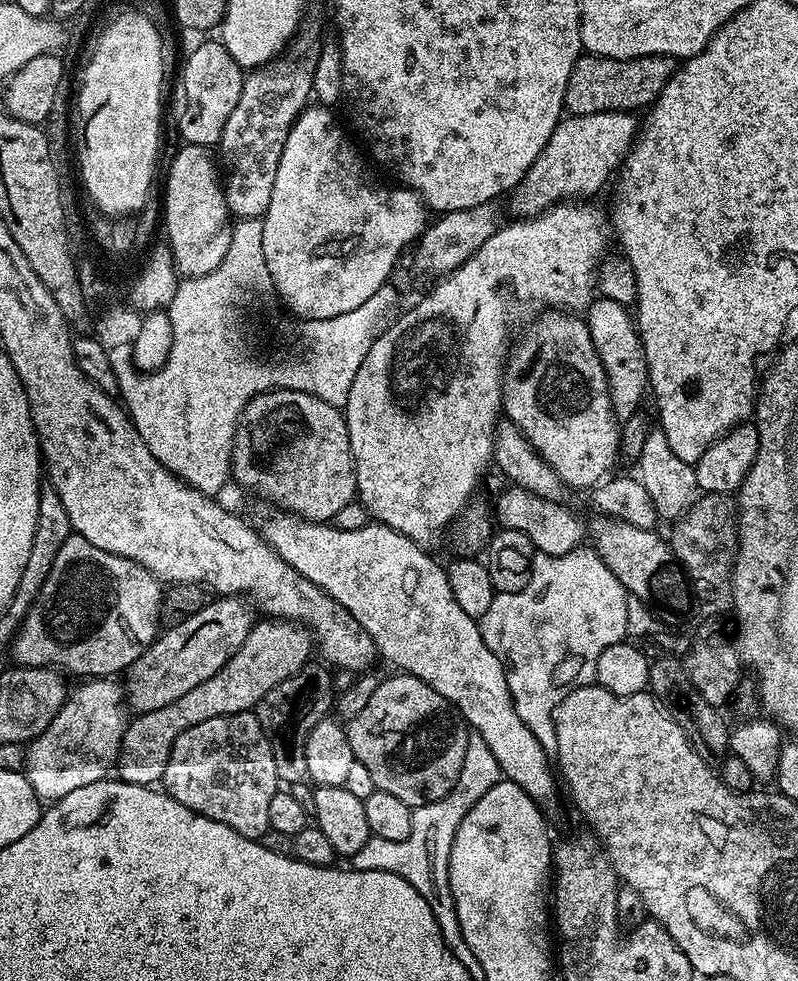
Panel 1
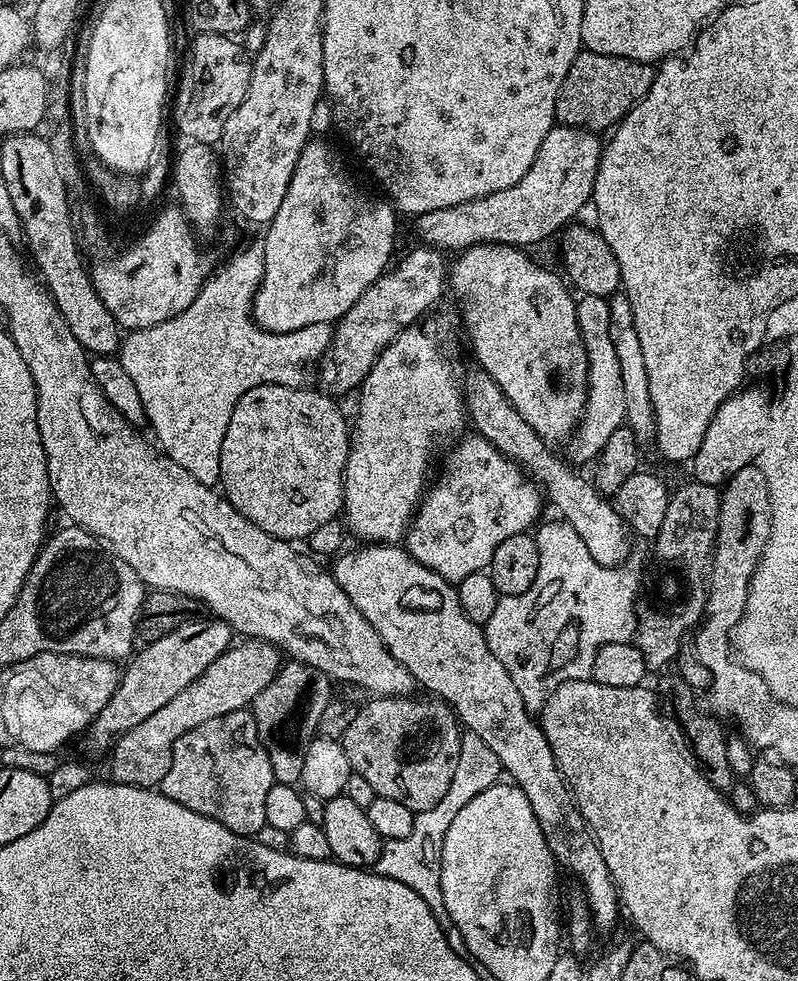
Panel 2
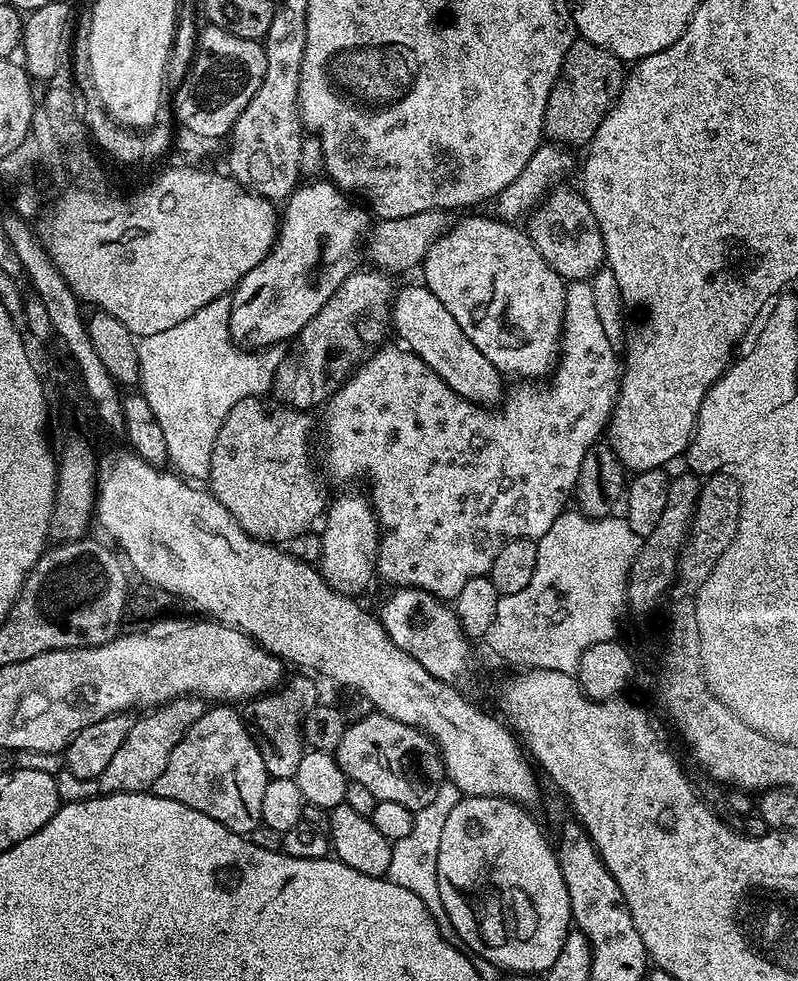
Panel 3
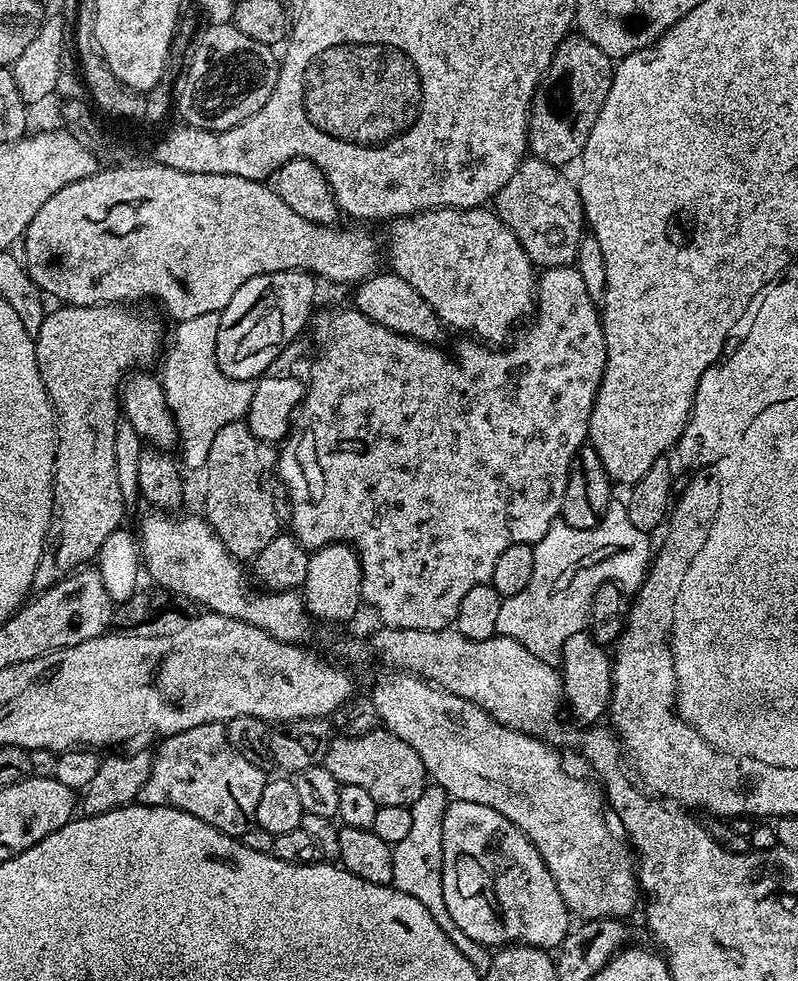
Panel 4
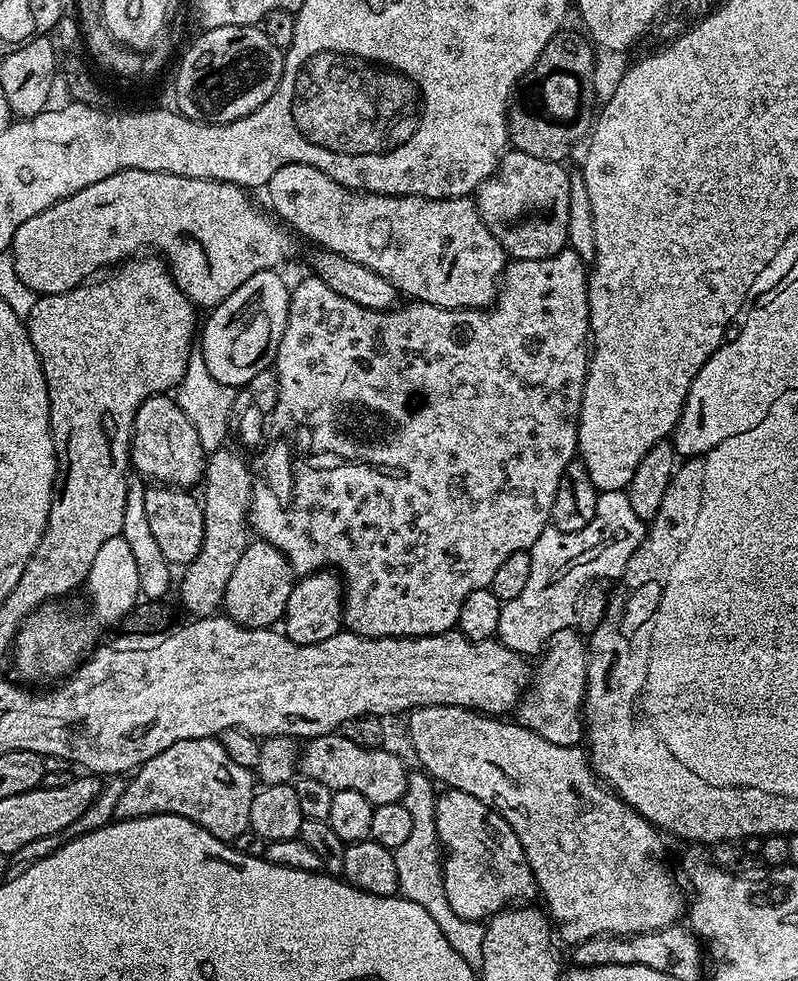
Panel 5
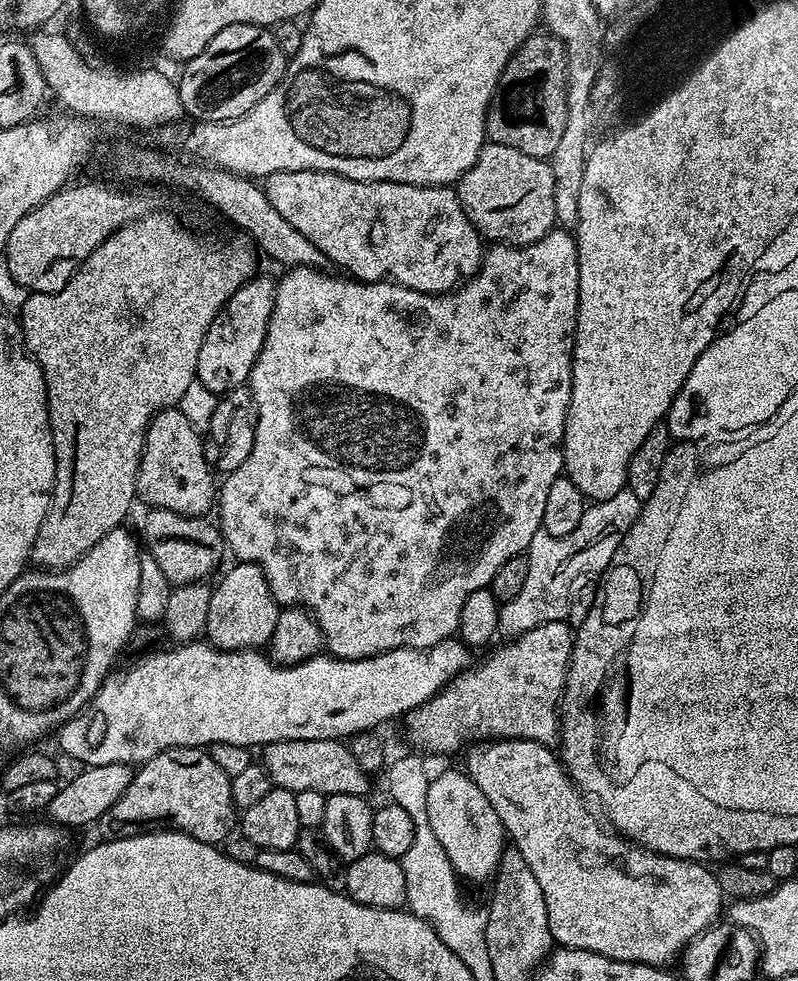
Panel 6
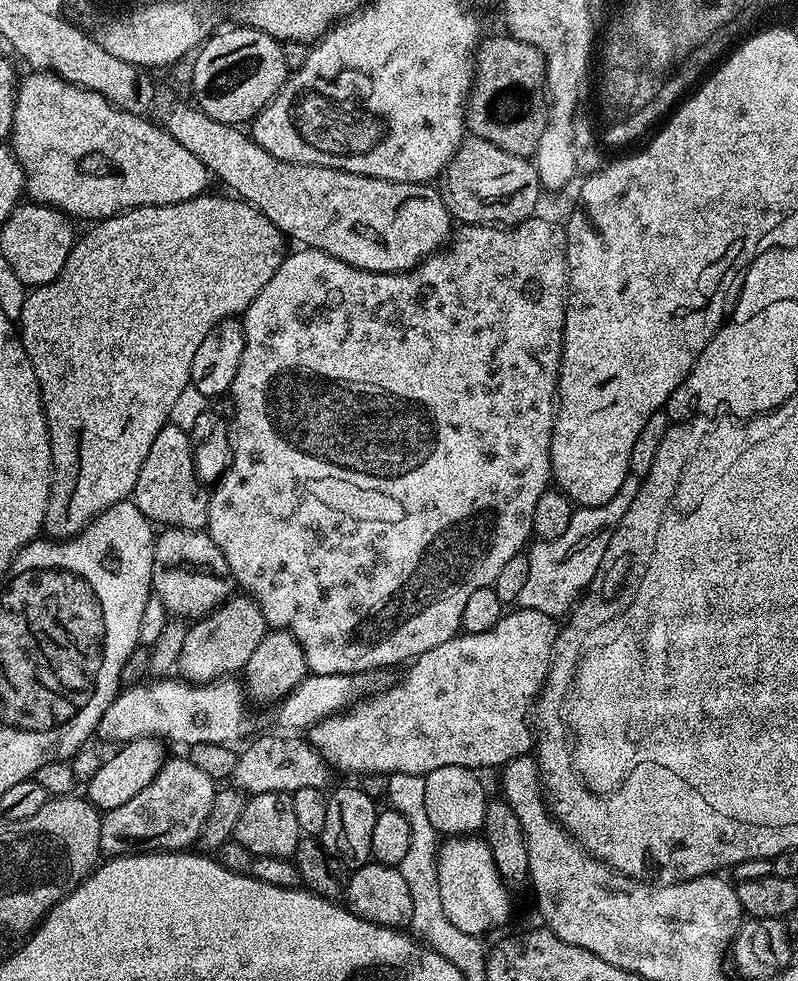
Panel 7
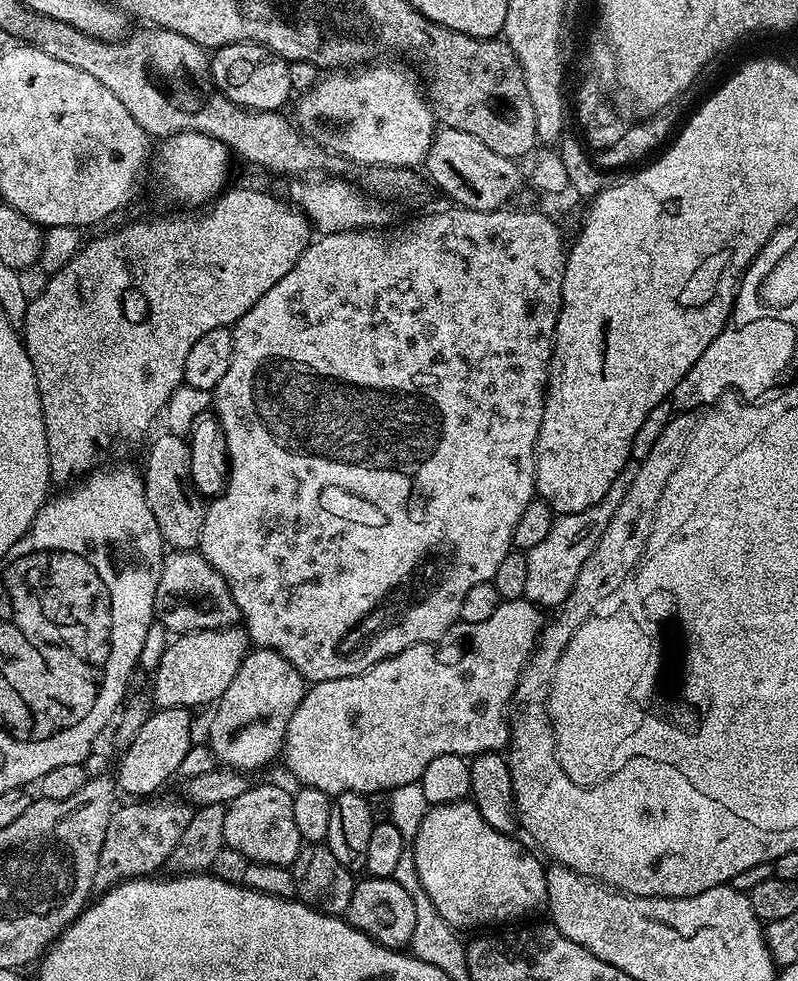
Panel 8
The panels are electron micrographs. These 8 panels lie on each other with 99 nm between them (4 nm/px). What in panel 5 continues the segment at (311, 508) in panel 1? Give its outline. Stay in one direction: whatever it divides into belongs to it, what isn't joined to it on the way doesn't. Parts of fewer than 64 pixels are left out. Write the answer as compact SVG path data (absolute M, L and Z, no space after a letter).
M231 446L219 448L207 457L204 465L202 489L202 503L204 505L204 541L202 550L192 560L191 564L183 569L184 577L179 577L180 604L189 612L189 617L214 616L221 611L224 603L226 582L230 582L230 574L234 574L234 566L238 566L238 558L242 558L242 550L250 543L250 525L248 514L252 506L252 477L253 469L235 452Z

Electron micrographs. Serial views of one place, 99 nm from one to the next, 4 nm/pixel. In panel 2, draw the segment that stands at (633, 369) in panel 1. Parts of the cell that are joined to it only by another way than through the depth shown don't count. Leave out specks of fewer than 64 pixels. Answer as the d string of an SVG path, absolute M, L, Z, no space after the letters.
M581 295L576 306L576 317L588 359L588 404L584 408L584 417L580 420L578 435L571 441L572 452L577 460L575 463L580 465L588 459L589 463L600 453L602 446L606 446L606 438L610 438L614 430L625 427L626 397L622 390L622 369L618 366L618 353L614 351L614 342L610 342L610 306L607 299Z

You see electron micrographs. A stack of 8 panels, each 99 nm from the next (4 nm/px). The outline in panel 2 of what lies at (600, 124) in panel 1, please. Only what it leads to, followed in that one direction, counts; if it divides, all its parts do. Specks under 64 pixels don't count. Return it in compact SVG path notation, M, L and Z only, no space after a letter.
M554 126L550 134L542 138L542 146L538 146L538 154L534 154L530 170L526 170L514 186L415 217L416 236L420 239L417 241L437 250L463 250L475 244L528 246L524 244L540 244L547 236L555 237L565 225L579 217L576 215L592 199L602 151L600 139L587 128Z

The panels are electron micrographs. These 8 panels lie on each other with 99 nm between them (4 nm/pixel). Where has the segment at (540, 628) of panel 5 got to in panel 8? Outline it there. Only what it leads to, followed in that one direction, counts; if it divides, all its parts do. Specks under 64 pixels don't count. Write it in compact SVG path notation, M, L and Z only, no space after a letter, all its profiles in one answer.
M630 462L622 466L618 478L610 485L610 490L602 497L602 502L590 506L590 510L582 510L578 514L569 516L557 515L552 522L550 534L538 542L538 546L527 549L526 555L526 590L523 599L529 600L531 604L539 606L541 609L555 609L563 605L565 598L570 594L570 590L586 558L594 554L610 518L614 518L614 510L622 506L622 498L626 498L626 490L630 490L630 482L634 482L636 477L637 465Z

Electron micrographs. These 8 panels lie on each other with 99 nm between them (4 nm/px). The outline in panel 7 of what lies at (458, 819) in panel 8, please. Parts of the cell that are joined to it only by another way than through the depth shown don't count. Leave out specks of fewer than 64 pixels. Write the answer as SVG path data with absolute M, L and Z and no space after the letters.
M476 836L451 837L439 847L437 864L442 910L458 930L481 937L494 926L507 922L512 912L511 891L498 874L487 841Z

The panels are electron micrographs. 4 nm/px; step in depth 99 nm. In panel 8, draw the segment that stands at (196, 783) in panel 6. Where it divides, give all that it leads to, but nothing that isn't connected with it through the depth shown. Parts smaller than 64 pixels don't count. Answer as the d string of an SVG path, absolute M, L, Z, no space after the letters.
M160 798L128 802L125 808L120 806L113 811L106 826L106 838L102 838L102 854L98 854L98 870L92 883L97 893L106 892L127 880L155 877L159 873L156 871L167 865L170 850L178 846L178 838L182 838L186 826L190 826L193 809L183 799L180 799L181 801L156 799Z

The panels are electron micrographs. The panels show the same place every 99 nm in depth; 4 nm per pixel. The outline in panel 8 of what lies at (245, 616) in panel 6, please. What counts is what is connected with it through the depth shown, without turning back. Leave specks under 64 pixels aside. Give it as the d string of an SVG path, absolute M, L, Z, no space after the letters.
M240 626L187 632L175 637L162 654L162 660L152 676L154 686L151 685L150 691L155 707L194 710L196 706L213 705L234 680L249 650L248 634Z

